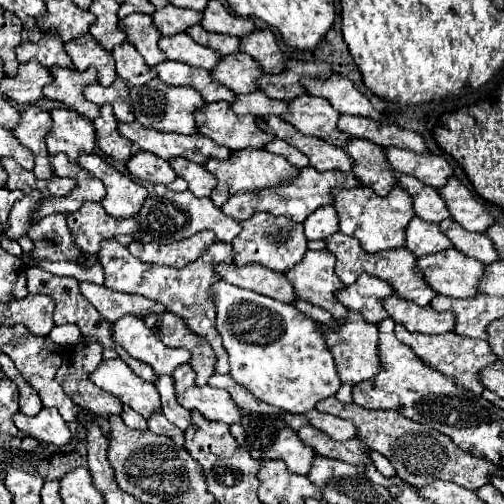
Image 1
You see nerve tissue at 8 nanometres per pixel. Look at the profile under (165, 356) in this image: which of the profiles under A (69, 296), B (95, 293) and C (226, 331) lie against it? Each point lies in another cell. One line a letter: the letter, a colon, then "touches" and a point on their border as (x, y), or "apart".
A: touches (130, 354)
B: touches (129, 315)
C: apart

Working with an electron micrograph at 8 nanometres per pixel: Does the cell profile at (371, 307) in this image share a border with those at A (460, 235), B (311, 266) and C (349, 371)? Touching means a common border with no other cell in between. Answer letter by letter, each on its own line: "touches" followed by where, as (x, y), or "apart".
A: apart
B: touches (340, 301)
C: touches (362, 316)

